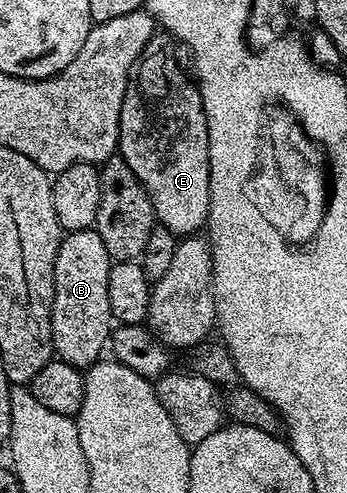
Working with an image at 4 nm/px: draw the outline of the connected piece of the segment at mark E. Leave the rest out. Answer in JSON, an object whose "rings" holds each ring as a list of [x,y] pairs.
{"rings":[[[155,34],[135,62],[126,83],[124,102],[120,106],[118,152],[128,162],[132,174],[140,178],[154,207],[154,219],[178,238],[193,237],[207,227],[210,218],[210,151],[208,122],[204,114],[197,83],[184,73],[174,56],[176,44],[169,35]]]}

